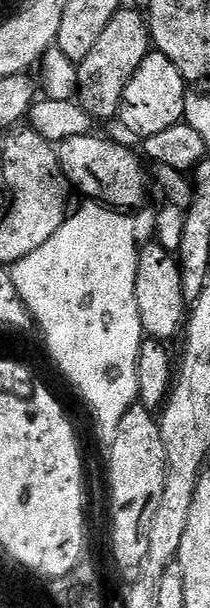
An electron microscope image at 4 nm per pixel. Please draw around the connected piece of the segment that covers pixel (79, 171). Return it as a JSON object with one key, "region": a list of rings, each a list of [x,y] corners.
{"region":[[[90,131],[75,135],[56,146],[57,161],[65,180],[74,190],[77,189],[97,203],[104,203],[118,211],[137,209],[145,201],[145,169],[141,166],[142,158],[132,153],[125,145],[117,141],[108,141],[105,137],[96,137]]]}

